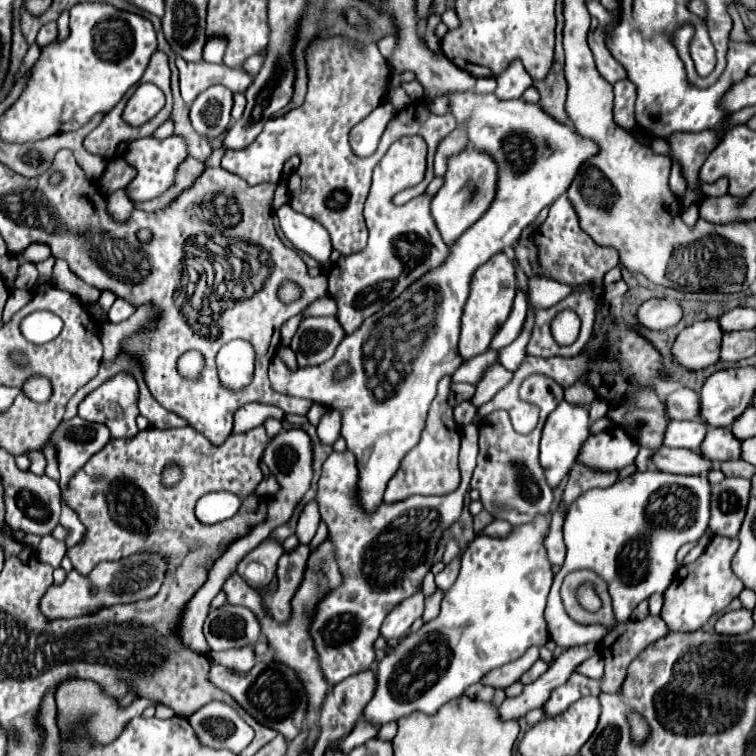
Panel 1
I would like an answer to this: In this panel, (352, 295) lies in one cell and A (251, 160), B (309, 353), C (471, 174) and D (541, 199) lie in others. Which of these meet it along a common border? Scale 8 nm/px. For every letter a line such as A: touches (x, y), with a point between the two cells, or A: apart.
A: touches (371, 183)
B: touches (341, 324)
C: touches (436, 224)
D: touches (400, 294)

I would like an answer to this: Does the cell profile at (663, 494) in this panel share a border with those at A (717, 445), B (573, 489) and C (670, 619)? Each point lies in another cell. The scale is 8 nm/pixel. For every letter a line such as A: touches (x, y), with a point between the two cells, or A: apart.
A: apart
B: touches (593, 487)
C: touches (672, 578)

